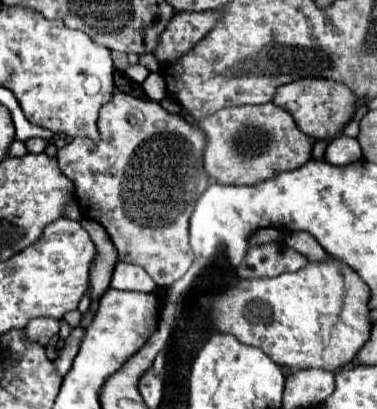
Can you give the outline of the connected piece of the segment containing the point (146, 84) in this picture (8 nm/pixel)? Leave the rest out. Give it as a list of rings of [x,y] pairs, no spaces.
[[[151,73],[143,81],[143,89],[151,101],[161,101],[165,97],[165,83],[163,83],[163,77],[159,73]]]

